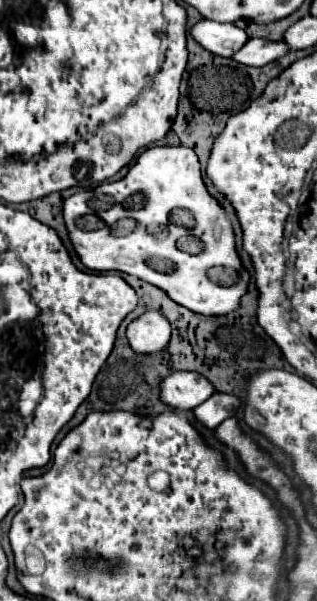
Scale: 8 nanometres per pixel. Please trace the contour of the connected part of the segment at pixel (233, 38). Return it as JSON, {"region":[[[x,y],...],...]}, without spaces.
{"region":[[[201,20],[191,28],[193,38],[209,52],[219,56],[233,56],[249,40],[247,32],[229,22]]]}

